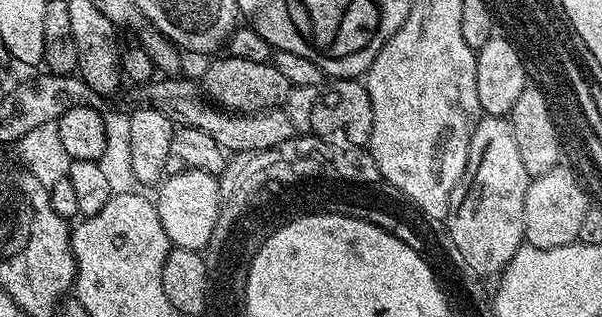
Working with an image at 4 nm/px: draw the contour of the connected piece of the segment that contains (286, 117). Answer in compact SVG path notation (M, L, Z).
M184 76L157 77L143 87L142 94L144 94L143 105L147 109L162 112L162 116L166 116L176 126L202 128L202 132L206 132L212 139L218 140L218 144L226 152L246 153L272 149L294 137L294 130L292 130L294 121L287 109L258 110L255 114L221 112L205 101L202 97L201 87L197 83L195 86L194 83L187 82Z

